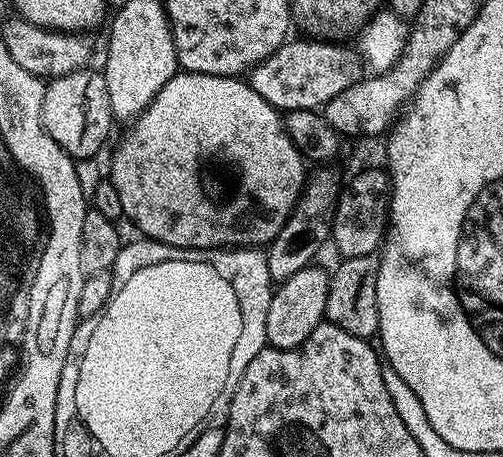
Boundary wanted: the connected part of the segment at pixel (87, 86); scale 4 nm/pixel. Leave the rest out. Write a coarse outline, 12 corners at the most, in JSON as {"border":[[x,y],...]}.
{"border":[[98,69],[50,79],[45,132],[76,160],[93,157],[113,127]]}

